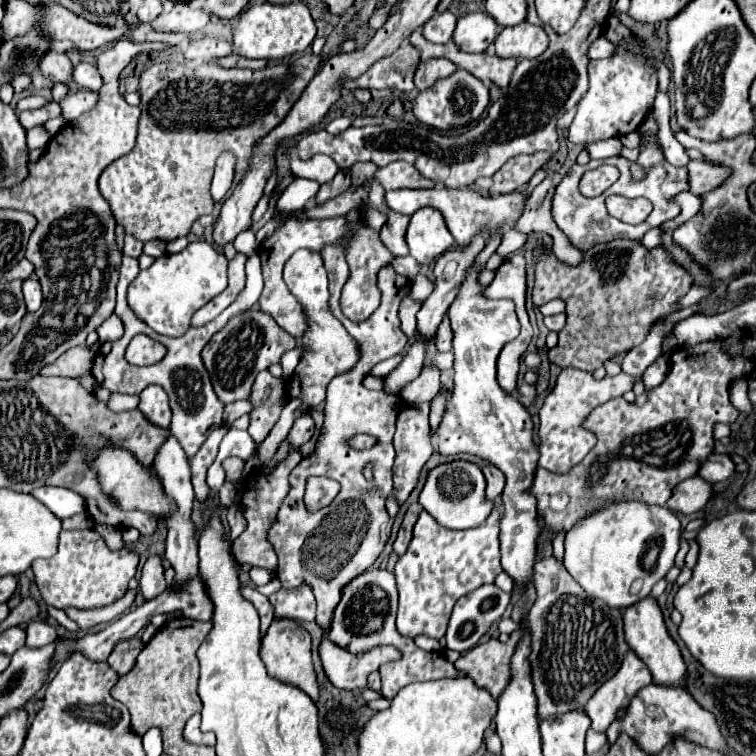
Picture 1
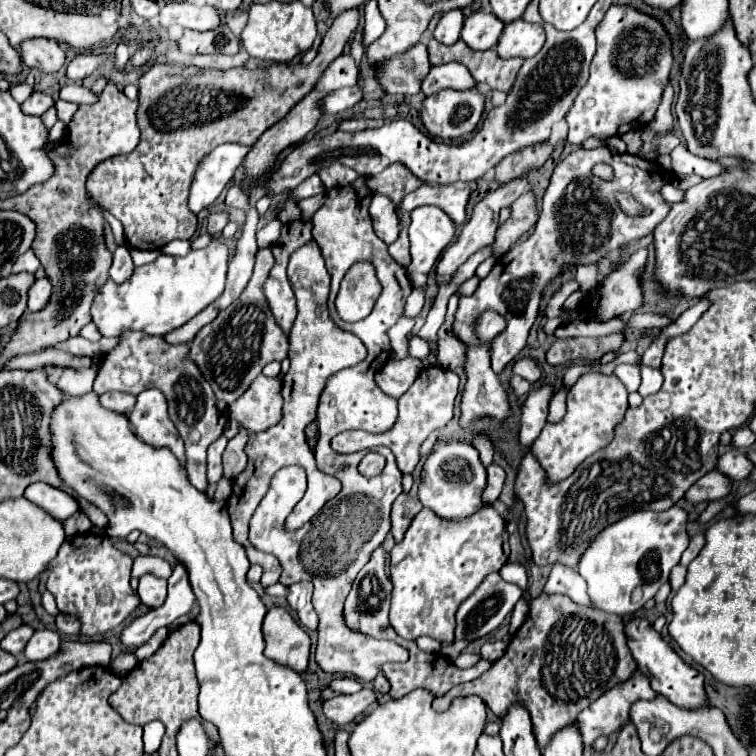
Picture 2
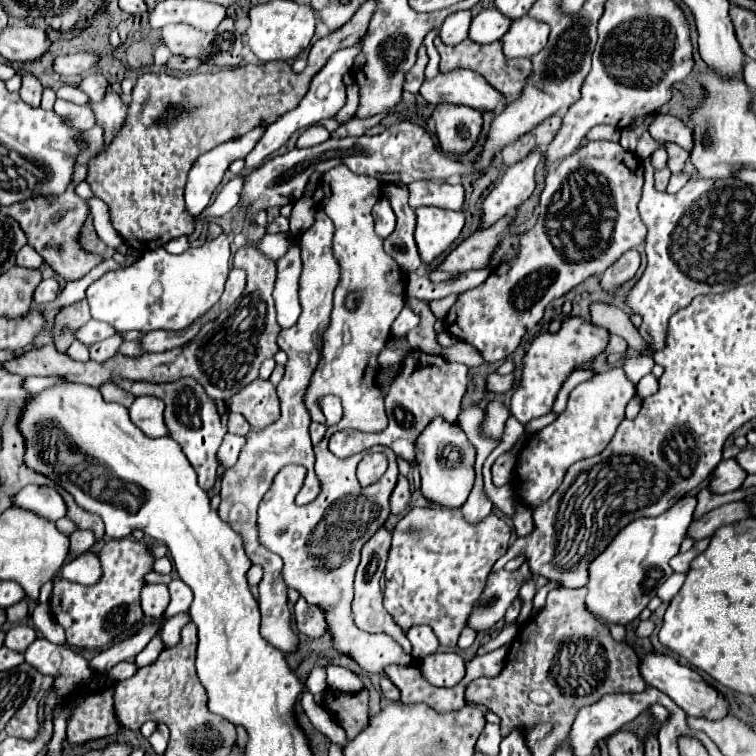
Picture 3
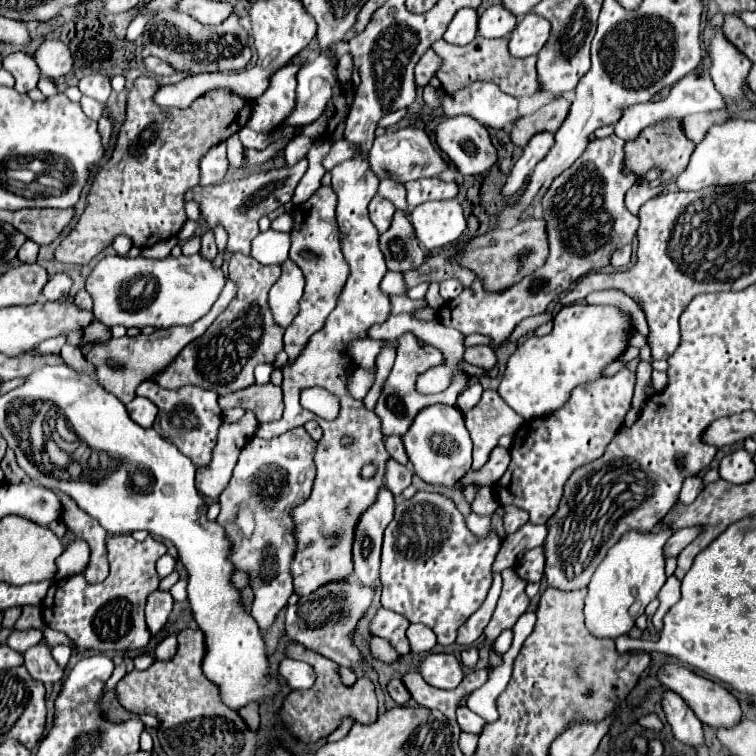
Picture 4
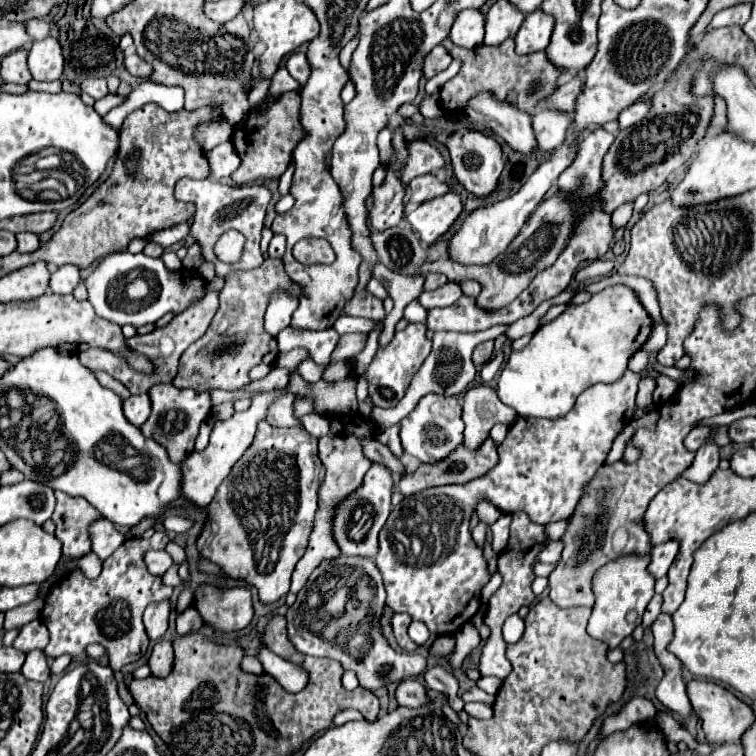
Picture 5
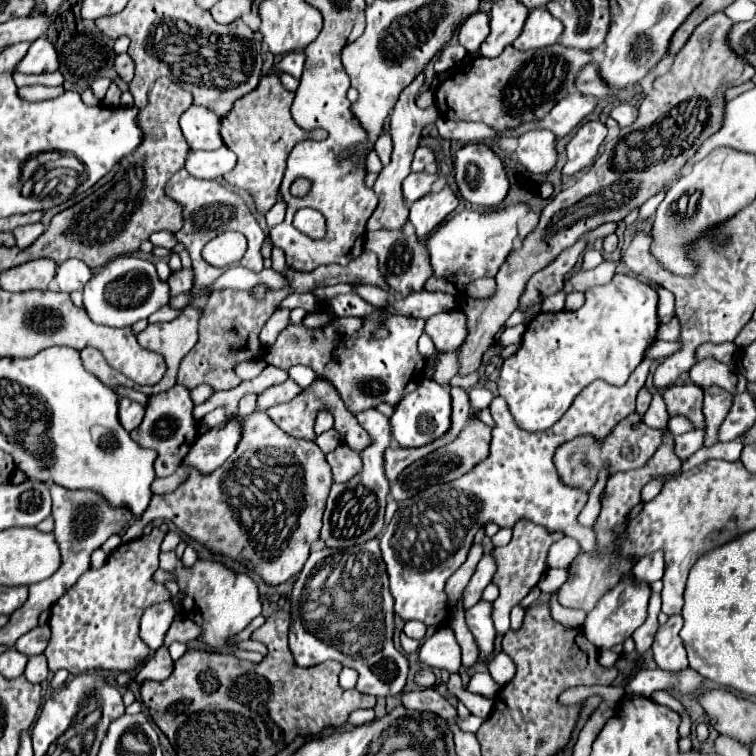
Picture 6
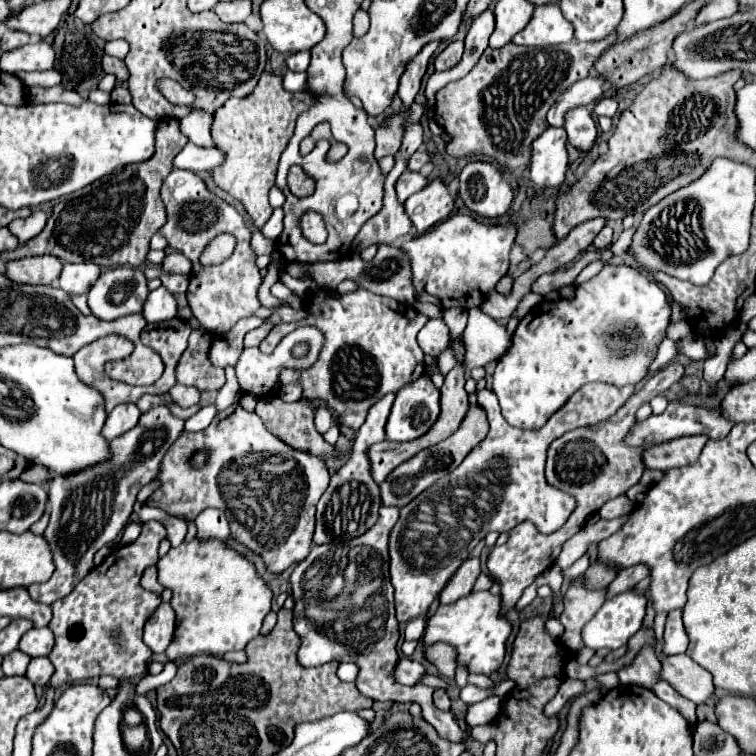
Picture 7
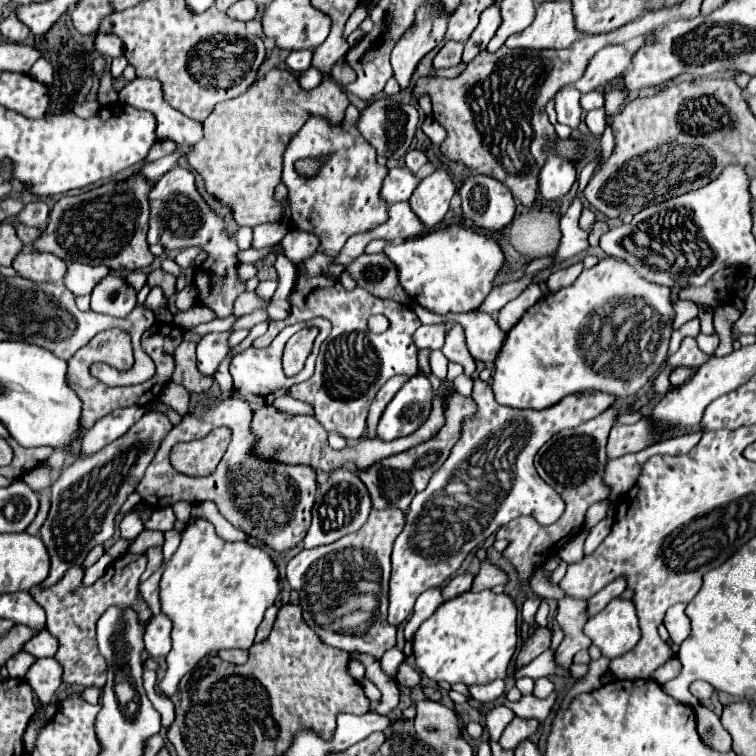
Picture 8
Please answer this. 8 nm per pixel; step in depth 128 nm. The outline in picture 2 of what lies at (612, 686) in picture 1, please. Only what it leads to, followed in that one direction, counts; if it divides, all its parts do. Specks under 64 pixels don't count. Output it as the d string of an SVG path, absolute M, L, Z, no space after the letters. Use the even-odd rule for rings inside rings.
M636 670L632 672L632 680L626 680L626 684L616 684L616 688L610 688L608 692L604 692L604 696L582 710L578 724L584 746L590 746L598 736L608 736L622 728L628 722L632 702L640 698L652 700L656 698L656 692L652 690L648 676Z

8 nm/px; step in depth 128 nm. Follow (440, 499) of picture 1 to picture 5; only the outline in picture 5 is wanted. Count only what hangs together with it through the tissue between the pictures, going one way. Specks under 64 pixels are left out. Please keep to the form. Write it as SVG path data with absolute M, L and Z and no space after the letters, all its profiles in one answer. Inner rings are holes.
M440 394L424 396L418 406L400 422L400 440L404 452L416 456L424 464L434 464L448 458L448 454L452 454L452 450L456 450L456 446L464 442L462 432L464 422L458 398L446 398Z

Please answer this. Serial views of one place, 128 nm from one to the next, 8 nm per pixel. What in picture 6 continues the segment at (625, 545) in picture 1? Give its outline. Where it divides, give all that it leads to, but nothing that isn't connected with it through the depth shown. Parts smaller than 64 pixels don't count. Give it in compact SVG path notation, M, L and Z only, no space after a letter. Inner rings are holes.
M710 386L704 390L704 422L706 422L706 438L704 438L704 446L710 448L714 444L718 444L718 428L724 422L724 418L728 416L732 406L732 394L718 388L718 386ZM626 578L622 582L616 584L616 588L612 588L610 592L606 592L598 604L594 606L592 612L588 612L586 622L584 622L584 632L586 638L596 646L596 648L612 648L616 644L622 644L628 636L634 634L634 630L638 626L644 624L646 620L646 610L648 610L648 600L650 600L652 588L646 582L640 582L636 578Z

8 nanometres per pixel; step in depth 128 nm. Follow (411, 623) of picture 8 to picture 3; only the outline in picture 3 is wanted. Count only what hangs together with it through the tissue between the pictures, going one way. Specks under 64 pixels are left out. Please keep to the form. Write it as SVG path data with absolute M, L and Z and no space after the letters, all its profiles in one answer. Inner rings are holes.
M412 626L408 630L408 640L412 642L412 648L414 648L412 656L416 660L422 660L424 656L434 654L438 650L438 646L440 646L440 642L434 636L434 632L432 632L430 626Z

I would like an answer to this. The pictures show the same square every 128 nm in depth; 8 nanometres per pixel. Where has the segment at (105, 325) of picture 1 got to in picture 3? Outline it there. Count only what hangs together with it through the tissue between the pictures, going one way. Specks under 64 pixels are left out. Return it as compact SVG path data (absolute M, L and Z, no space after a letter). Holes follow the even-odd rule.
M226 234L200 248L188 248L180 256L168 254L164 248L146 252L130 268L108 272L88 286L86 300L90 314L94 320L108 322L116 332L138 330L146 334L152 330L182 330L220 300L230 272L230 256Z

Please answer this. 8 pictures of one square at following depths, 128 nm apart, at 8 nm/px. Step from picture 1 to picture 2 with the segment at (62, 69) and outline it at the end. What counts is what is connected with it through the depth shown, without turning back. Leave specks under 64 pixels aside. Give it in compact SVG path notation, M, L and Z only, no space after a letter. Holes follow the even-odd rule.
M26 40L22 42L22 60L26 68L40 68L42 72L58 72L64 66L64 52L56 40Z

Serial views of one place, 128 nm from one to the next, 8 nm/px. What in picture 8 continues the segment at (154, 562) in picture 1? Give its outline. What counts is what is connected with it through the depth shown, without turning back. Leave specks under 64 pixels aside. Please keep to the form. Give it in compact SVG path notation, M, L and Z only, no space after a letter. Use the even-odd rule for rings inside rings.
M160 612L150 618L144 632L144 646L152 658L162 658L170 652L170 632L172 620L168 620L168 616L162 616Z

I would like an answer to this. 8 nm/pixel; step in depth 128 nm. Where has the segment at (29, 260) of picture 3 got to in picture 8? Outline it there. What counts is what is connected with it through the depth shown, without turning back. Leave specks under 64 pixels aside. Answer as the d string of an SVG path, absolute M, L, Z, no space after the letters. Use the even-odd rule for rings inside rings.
M36 200L26 204L26 208L14 218L18 224L28 224L30 228L45 230L50 209L42 200ZM38 220L38 222L36 222Z

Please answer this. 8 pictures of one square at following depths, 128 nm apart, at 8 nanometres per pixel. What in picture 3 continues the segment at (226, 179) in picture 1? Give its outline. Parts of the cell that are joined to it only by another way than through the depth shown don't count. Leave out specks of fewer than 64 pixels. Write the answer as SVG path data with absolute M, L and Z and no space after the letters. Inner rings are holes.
M262 126L254 128L252 132L244 134L242 138L236 138L228 144L220 144L196 160L196 164L192 166L192 170L188 174L186 192L184 192L184 198L188 202L186 210L192 216L198 216L210 204L210 198L212 198L214 190L220 186L222 176L228 170L230 162L246 158L262 134L264 134Z

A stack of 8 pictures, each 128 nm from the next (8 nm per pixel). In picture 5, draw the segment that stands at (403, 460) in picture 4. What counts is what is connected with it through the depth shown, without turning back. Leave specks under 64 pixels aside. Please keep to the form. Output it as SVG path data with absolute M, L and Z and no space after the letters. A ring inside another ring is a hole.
M494 326L490 330L482 330L482 332L434 332L432 336L432 352L428 358L420 366L420 370L416 372L416 376L412 378L412 384L406 392L406 396L400 400L400 404L396 408L390 408L390 410L380 410L380 408L374 408L372 414L370 414L370 420L376 422L376 426L392 426L392 424L398 424L404 416L408 416L418 400L426 394L442 394L442 396L458 396L460 392L464 392L468 388L468 384L474 380L476 376L476 368L470 360L472 356L472 350L480 344L480 342L486 342L486 340L494 340L498 338L502 332L506 330L506 326ZM384 428L384 432L378 432L378 434L376 434L376 440L384 442L384 446L388 446L396 458L400 458L402 452L404 452L402 446L400 446L398 430L400 430L400 428Z

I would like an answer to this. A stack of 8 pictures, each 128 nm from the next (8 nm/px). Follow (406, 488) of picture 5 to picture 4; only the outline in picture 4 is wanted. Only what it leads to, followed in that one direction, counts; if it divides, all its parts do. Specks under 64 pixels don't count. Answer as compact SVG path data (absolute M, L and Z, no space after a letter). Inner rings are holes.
M496 446L496 448L492 450L488 462L482 466L482 470L478 470L478 472L470 470L470 472L466 474L466 478L462 480L462 484L474 484L474 482L478 482L478 484L494 486L494 484L502 478L502 474L506 472L508 464L510 464L510 452L508 452L506 448Z

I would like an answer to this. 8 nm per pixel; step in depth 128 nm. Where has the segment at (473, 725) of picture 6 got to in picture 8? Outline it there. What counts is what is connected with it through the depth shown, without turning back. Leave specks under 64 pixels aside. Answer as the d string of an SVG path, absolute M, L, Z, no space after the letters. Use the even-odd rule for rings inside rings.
M558 690L552 692L548 698L536 698L536 696L522 696L518 702L510 702L510 700L504 700L502 704L508 706L516 716L520 718L536 718L536 720L546 720L548 714L552 712L552 706L558 698Z

